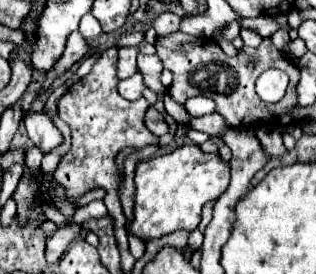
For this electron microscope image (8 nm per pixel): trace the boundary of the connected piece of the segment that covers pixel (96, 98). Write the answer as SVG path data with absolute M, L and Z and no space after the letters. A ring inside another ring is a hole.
M105 50L95 60L91 72L81 78L77 84L73 84L63 98L59 100L59 118L71 128L71 150L67 156L61 158L55 180L65 188L67 200L75 202L81 194L103 188L107 198L117 192L119 188L119 170L115 164L115 156L123 148L145 148L145 146L157 146L159 138L147 130L143 124L143 116L149 108L149 102L145 98L139 98L135 102L129 102L117 94L117 50ZM123 132L127 138L123 138Z

